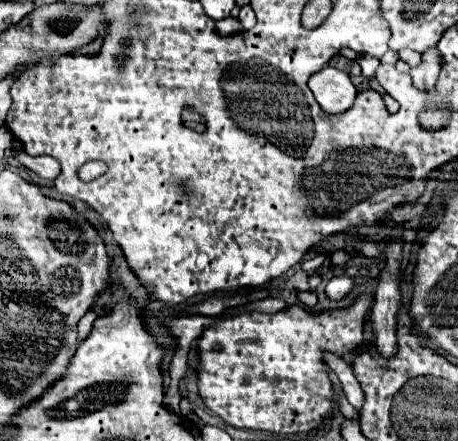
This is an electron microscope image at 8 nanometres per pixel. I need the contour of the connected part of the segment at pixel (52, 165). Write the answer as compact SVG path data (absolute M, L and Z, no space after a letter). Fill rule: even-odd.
M18 151L16 159L42 179L54 181L60 175L60 163L52 157L28 157L24 151Z

